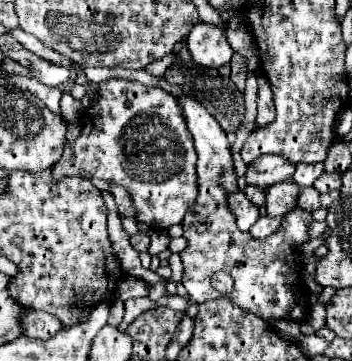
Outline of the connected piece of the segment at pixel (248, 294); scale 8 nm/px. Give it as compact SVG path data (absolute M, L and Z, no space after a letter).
M182 95L178 99L188 129L194 137L194 147L198 153L198 203L188 211L184 217L184 237L188 239L188 247L180 253L184 275L182 283L194 303L204 303L218 299L218 293L212 287L212 275L218 271L226 271L234 279L234 291L230 299L238 303L242 309L270 321L270 319L288 319L304 323L308 321L308 293L302 285L302 259L300 247L308 243L310 225L314 221L310 211L294 209L288 217L282 219L276 233L266 239L252 239L250 233L242 233L236 225L234 215L226 207L226 191L238 189L236 185L236 171L232 161L232 151L222 127L218 121L200 105L194 97Z

